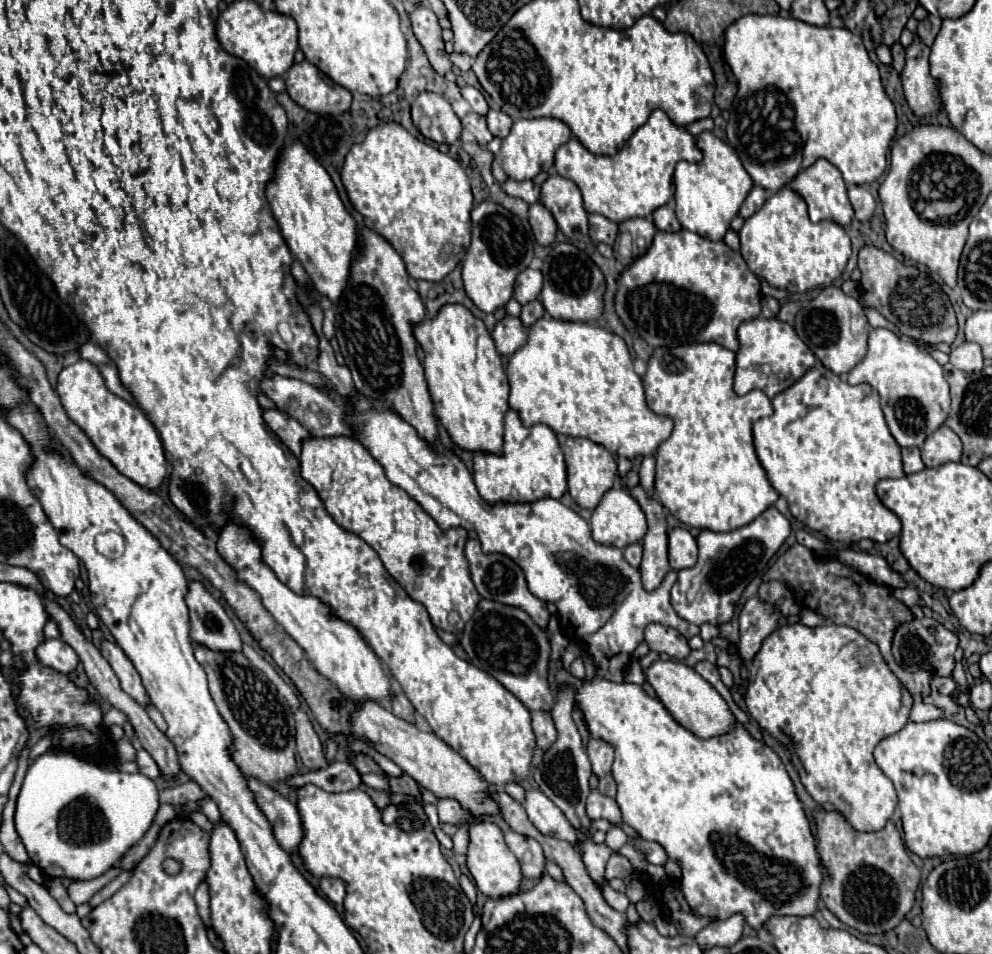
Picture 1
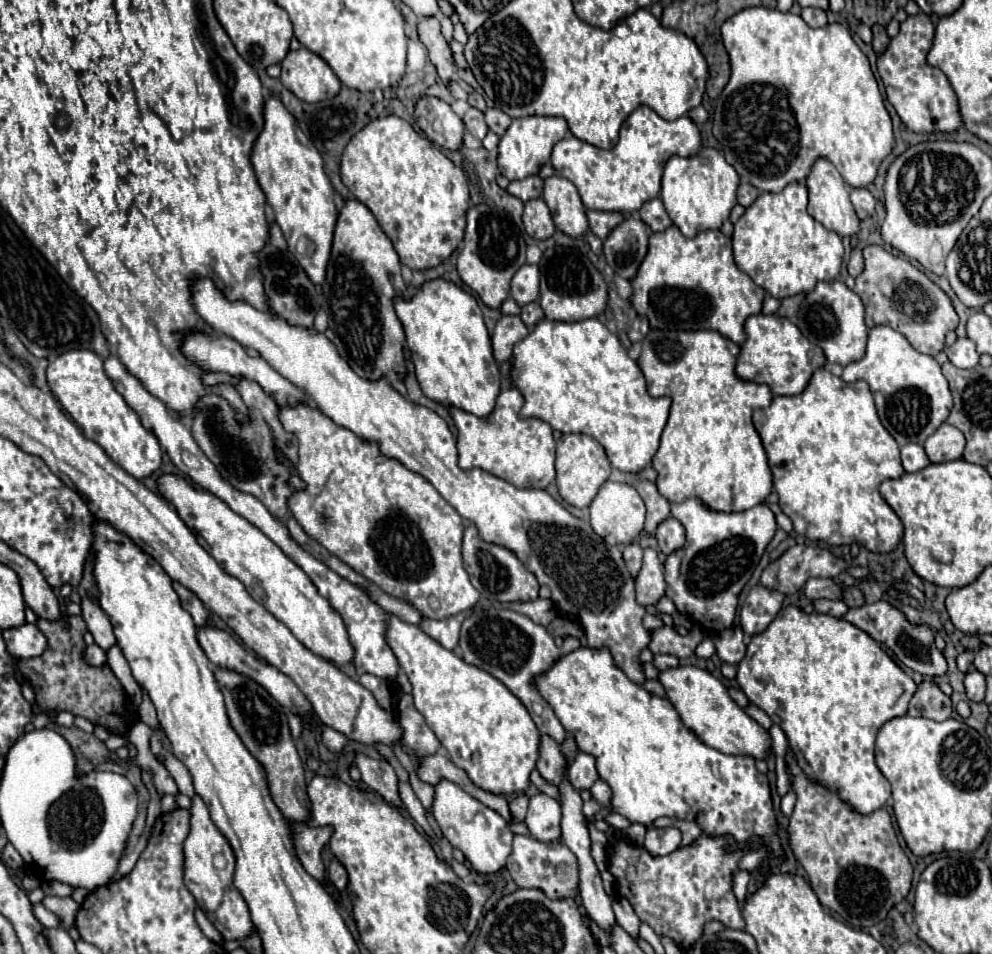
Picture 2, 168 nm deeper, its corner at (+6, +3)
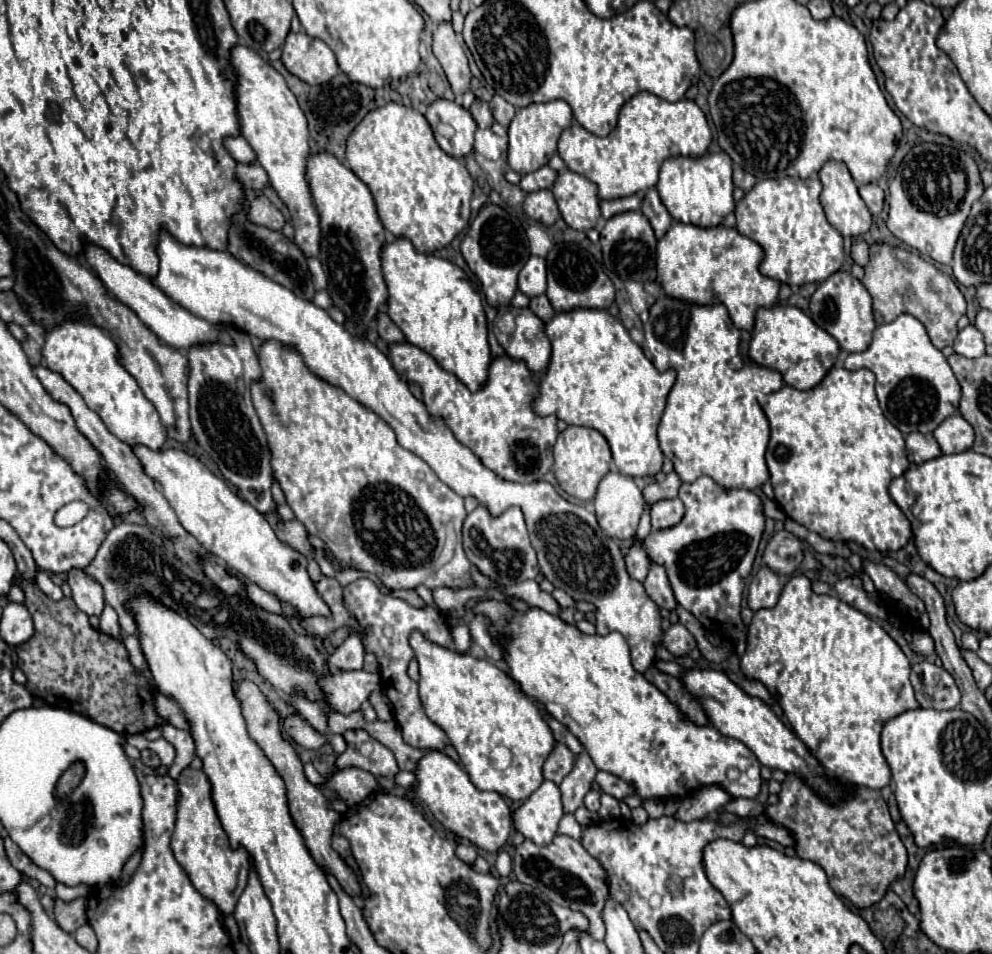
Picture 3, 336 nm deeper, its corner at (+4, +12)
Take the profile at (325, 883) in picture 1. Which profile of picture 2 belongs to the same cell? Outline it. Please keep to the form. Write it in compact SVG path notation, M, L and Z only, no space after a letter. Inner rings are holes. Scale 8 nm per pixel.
M332 860L330 866L328 866L328 878L330 882L336 886L336 890L344 890L346 884L348 884L348 874L346 874L346 868L340 864L340 860Z

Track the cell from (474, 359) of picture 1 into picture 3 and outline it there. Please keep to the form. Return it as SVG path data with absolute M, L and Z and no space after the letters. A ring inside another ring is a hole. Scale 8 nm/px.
M394 239L384 245L382 271L388 285L388 315L402 329L408 343L422 347L422 351L432 355L442 369L458 375L458 379L466 383L470 391L478 391L478 387L486 383L486 367L490 367L492 355L488 345L488 327L482 309L482 297L470 285L466 273L446 259L414 251L406 239Z

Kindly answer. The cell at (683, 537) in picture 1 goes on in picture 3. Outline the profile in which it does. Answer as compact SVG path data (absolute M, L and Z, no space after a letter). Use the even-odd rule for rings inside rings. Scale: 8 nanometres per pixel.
M666 499L666 501L658 501L656 505L652 505L652 531L660 531L660 529L670 529L674 525L678 525L684 517L684 505L680 499Z

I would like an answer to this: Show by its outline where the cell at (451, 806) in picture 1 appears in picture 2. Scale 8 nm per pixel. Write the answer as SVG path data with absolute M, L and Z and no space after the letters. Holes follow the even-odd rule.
M442 778L434 786L434 800L432 800L432 816L436 818L438 826L442 828L444 838L454 846L460 848L472 868L480 874L492 874L506 866L506 858L512 852L512 830L508 820L504 820L498 812L478 802L474 796L466 794L458 784Z

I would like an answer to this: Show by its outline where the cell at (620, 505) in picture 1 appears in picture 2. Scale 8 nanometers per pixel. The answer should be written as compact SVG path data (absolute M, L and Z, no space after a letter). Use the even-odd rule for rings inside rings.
M606 480L590 504L592 530L608 544L630 544L644 528L644 502L634 486Z

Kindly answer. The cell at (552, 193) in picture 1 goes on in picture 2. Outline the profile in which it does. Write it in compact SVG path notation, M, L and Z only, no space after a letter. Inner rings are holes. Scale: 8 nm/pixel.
M556 174L546 178L542 198L548 204L558 230L572 238L584 236L588 232L586 208L580 200L576 186L570 180Z

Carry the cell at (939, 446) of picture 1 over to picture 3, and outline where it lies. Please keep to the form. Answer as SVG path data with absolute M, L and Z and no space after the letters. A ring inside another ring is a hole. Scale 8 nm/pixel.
M954 413L946 421L938 425L934 431L934 439L938 441L942 453L962 453L972 447L972 425L960 415Z

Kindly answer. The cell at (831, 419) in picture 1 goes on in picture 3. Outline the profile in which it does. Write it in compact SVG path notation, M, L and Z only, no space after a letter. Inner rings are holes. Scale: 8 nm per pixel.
M832 367L826 377L808 391L784 385L780 391L764 395L762 411L770 421L766 463L776 501L790 519L830 541L856 541L866 549L898 551L910 539L912 529L906 515L888 495L888 485L908 469L908 459L904 437L884 417L874 393L874 383L876 377L868 369L848 371Z

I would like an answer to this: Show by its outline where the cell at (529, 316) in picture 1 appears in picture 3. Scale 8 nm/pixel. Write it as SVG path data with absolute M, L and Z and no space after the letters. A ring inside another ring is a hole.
M538 295L538 297L532 297L530 299L530 305L528 305L544 323L546 321L550 321L552 319L552 315L554 315L554 309L552 309L552 305L550 305L550 301L548 301L548 297L546 295Z

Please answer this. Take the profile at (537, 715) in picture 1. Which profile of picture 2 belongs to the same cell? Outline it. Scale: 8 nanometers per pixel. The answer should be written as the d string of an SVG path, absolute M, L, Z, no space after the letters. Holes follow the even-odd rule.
M542 736L540 742L540 760L536 764L536 770L540 772L540 776L548 782L558 786L564 776L566 776L566 758L560 750L560 744L556 744L550 736Z

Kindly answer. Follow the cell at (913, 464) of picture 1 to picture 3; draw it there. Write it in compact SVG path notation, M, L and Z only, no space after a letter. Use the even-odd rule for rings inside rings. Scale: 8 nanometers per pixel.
M910 433L906 437L906 453L908 453L910 463L924 463L938 457L942 451L930 433L928 435Z

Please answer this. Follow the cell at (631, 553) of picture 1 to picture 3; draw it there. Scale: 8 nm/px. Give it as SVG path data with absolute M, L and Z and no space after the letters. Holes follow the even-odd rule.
M632 545L626 553L626 569L630 573L632 579L636 581L644 581L648 569L650 569L650 559L646 555L646 551L638 545Z

